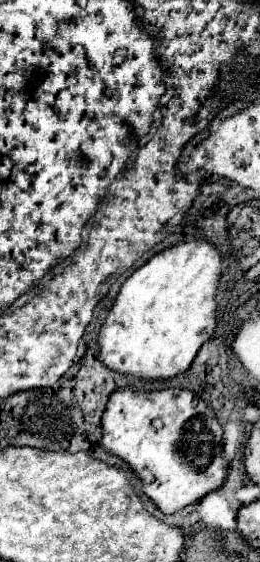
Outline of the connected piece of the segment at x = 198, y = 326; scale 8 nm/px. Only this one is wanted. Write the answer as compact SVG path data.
M199 238L177 242L149 258L121 286L99 332L99 358L109 368L143 380L165 380L185 372L217 326L215 294L223 262L219 246Z

